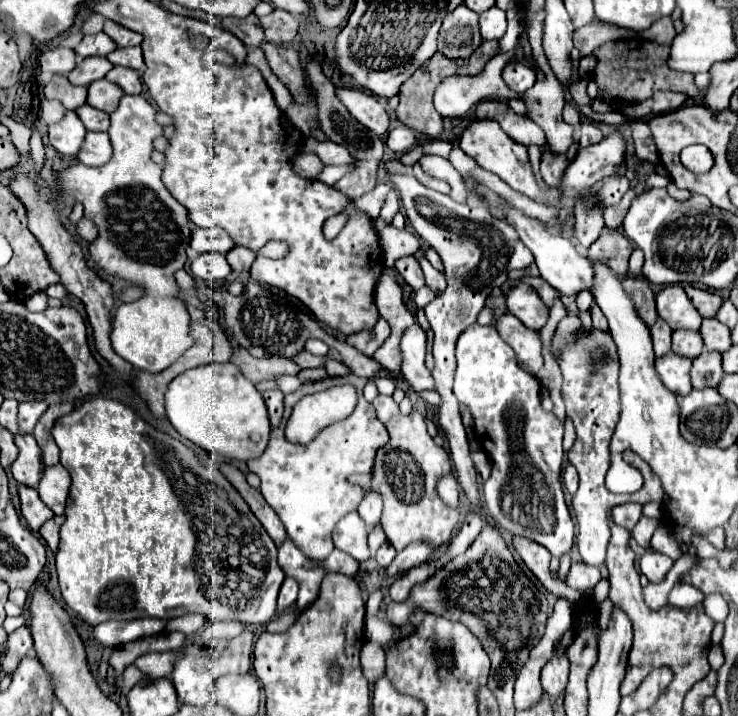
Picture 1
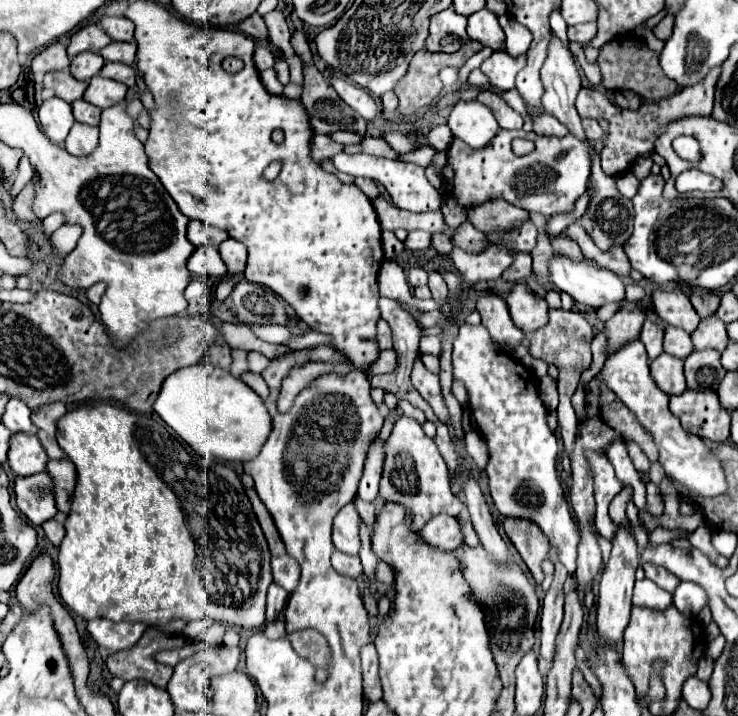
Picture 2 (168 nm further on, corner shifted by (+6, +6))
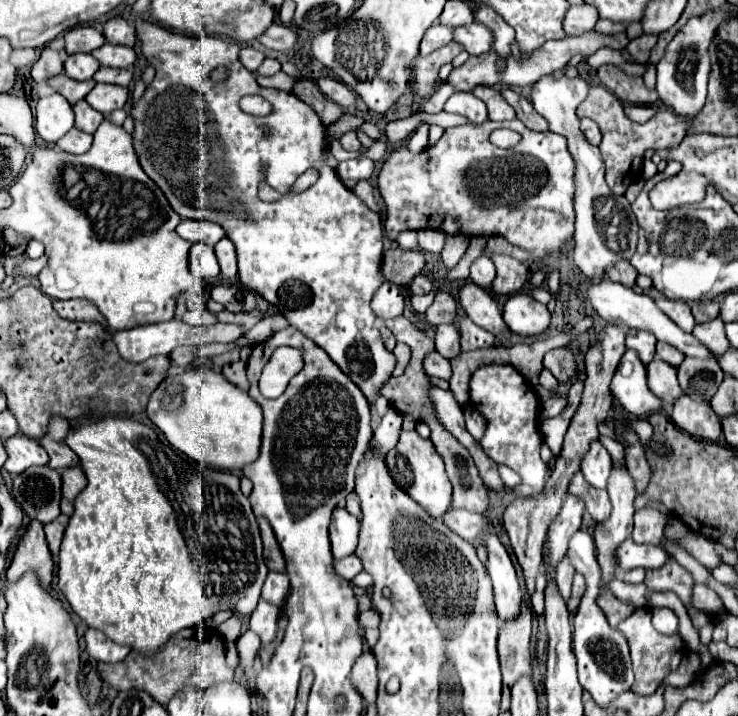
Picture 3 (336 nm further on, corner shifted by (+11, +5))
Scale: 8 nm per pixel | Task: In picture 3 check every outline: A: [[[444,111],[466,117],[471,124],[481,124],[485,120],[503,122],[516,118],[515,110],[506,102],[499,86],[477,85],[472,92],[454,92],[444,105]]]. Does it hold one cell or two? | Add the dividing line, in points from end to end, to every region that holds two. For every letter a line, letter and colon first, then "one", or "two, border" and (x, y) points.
A: two, border (471, 92), (485, 105), (488, 119)

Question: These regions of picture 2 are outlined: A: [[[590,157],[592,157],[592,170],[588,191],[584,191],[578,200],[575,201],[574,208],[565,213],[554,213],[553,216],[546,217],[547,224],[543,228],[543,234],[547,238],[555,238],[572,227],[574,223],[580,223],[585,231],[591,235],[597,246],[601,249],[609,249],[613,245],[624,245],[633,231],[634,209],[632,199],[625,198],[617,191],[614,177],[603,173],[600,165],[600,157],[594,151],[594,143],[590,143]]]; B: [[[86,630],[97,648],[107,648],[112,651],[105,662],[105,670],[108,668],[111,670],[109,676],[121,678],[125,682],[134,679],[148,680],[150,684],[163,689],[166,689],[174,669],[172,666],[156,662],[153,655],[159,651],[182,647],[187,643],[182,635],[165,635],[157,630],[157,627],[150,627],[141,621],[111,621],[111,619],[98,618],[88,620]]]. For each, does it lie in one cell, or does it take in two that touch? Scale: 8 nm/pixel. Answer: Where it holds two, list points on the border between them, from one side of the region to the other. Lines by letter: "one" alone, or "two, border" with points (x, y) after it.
A: two, border (589, 190), (590, 198), (587, 210), (580, 218), (580, 222)
B: two, border (148, 626), (132, 646), (112, 653)

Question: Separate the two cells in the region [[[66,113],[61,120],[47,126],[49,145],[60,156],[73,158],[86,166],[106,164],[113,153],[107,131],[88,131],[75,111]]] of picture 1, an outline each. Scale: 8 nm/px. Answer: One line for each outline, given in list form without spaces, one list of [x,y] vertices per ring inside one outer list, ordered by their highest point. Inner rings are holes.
[[[75,111],[66,113],[61,120],[47,126],[49,145],[53,146],[60,156],[75,159],[88,130]]]
[[[87,131],[81,149],[74,160],[86,164],[86,166],[103,166],[111,158],[113,153],[109,139],[107,131]]]

